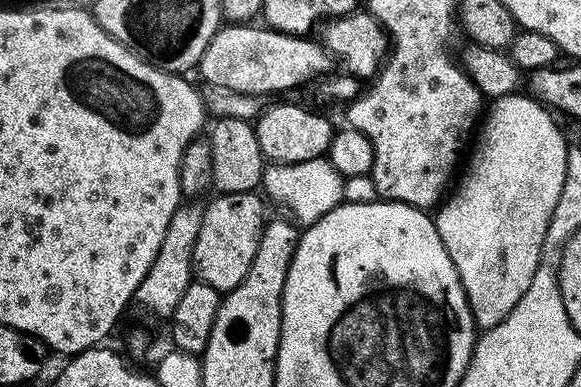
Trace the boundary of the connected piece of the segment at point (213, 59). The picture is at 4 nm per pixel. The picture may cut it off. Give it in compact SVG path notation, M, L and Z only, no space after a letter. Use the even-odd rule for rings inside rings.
M233 22L218 28L207 50L203 50L199 65L199 73L206 85L223 86L239 94L269 98L272 92L289 92L308 80L320 81L334 71L333 57L316 39L308 35L292 36L276 32L268 26L253 26L249 22Z

